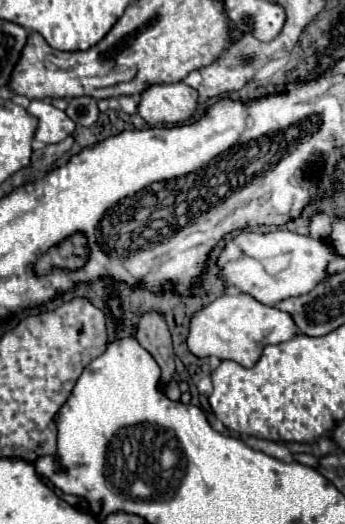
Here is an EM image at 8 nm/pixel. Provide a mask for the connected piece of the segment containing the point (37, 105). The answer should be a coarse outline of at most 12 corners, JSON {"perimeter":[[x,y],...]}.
{"perimeter":[[32,101],[28,113],[38,117],[34,139],[60,143],[76,123],[50,101]]}

